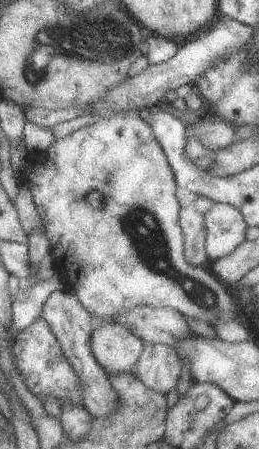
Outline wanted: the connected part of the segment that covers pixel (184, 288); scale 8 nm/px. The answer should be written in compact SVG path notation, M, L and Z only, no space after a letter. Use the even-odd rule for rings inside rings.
M132 114L130 115L111 115L106 119L99 119L96 123L88 125L86 127L80 127L76 129L70 135L66 135L60 139L56 139L52 145L48 145L48 149L45 150L46 155L42 159L42 173L38 175L30 175L30 182L25 183L30 185L30 191L32 191L32 203L36 209L39 221L41 222L44 234L48 241L47 254L53 260L53 267L55 274L60 277L60 283L63 285L63 289L66 289L78 304L95 322L106 323L112 322L112 317L116 313L124 313L126 309L132 309L132 307L138 307L138 305L150 305L152 307L168 307L174 309L177 313L180 313L184 317L203 321L211 327L214 327L218 321L235 321L239 323L238 309L235 309L235 303L231 298L228 289L225 289L225 284L219 281L210 272L204 271L202 267L192 267L184 261L183 255L183 238L180 227L177 221L177 212L179 209L178 201L176 199L175 182L172 171L167 163L167 158L160 150L156 139L152 137L150 133L150 127L146 125L143 119L138 119ZM88 191L98 191L100 197L102 197L102 203L98 209L90 207L83 201L84 195Z

